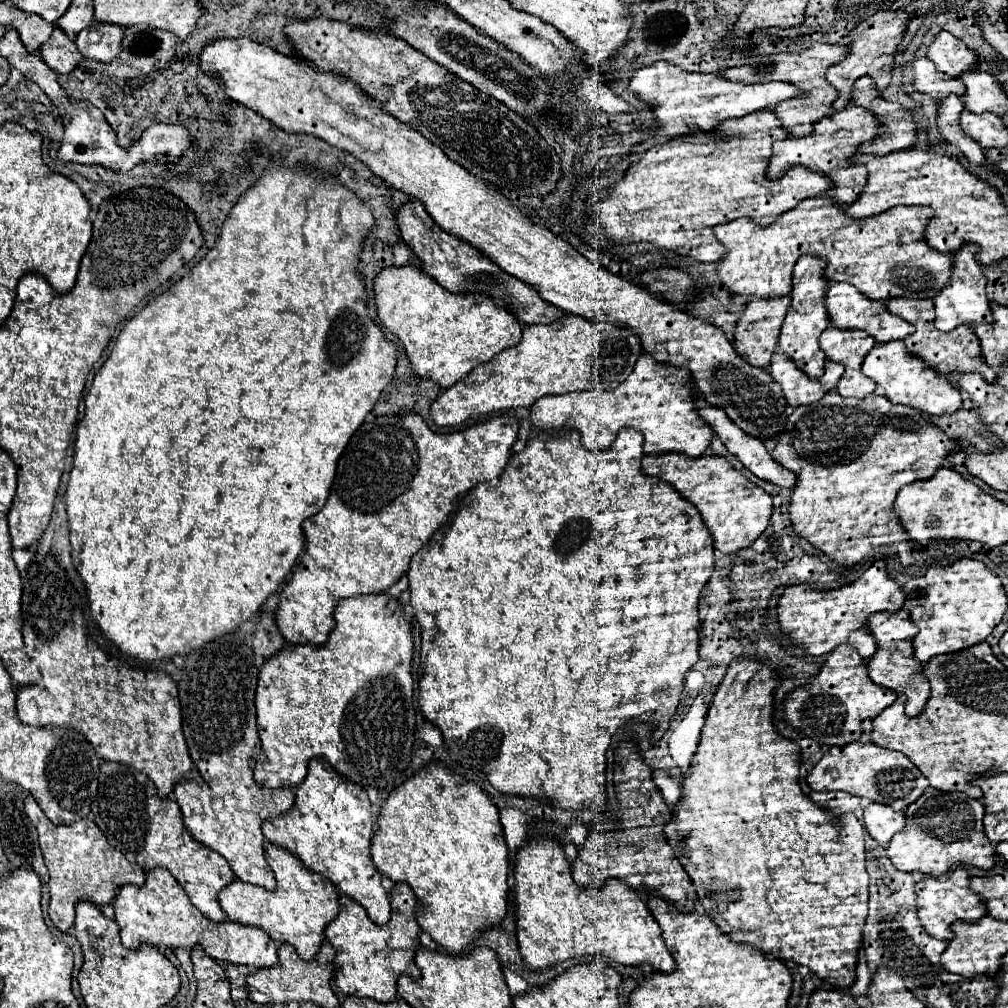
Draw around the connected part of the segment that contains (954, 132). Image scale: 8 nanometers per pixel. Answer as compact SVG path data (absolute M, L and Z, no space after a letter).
M950 95L948 99L940 101L938 105L938 129L942 133L942 137L956 145L970 163L978 163L978 165L984 165L986 163L986 157L982 153L982 147L972 141L972 137L968 137L962 129L960 129L960 113L964 111L964 105L960 105L960 97L954 97Z

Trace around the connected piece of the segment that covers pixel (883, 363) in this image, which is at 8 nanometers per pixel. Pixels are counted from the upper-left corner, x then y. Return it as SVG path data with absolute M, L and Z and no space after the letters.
M890 341L890 343L876 345L868 353L862 365L862 373L874 379L884 389L884 395L898 405L908 405L928 415L946 415L962 407L960 391L944 375L934 371L928 363L920 361L918 357L912 357L912 353L908 353L902 341Z

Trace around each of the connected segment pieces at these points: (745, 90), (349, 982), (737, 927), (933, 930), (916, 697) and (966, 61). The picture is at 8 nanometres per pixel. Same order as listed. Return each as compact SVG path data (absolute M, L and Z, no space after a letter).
M666 61L638 69L630 79L630 91L644 103L652 105L658 123L650 129L650 135L668 137L680 137L696 129L714 131L726 119L738 119L760 109L774 109L786 99L806 97L802 89L790 83L736 83L720 77L718 73L690 73Z
M394 883L390 893L392 917L386 925L374 925L366 911L350 897L338 895L340 911L330 925L326 925L326 939L336 951L334 959L334 987L342 995L370 997L380 1003L396 999L396 981L398 975L406 973L412 979L420 977L420 971L414 963L416 947L420 945L418 933L420 925L416 923L416 897L406 883Z
M738 657L730 663L718 693L714 695L710 703L710 711L706 717L706 723L702 727L702 735L698 741L698 747L694 751L690 769L682 781L682 797L678 805L674 807L674 813L670 821L664 827L666 837L670 839L670 827L676 827L676 841L680 841L678 847L678 859L684 865L686 873L690 875L698 901L702 903L704 911L716 921L716 925L730 935L734 941L754 945L756 949L764 951L766 955L786 961L792 959L798 965L806 965L814 975L818 975L822 981L830 983L836 989L848 991L848 987L854 983L856 975L856 957L862 947L862 929L864 919L868 913L868 873L866 873L866 851L864 851L864 829L854 813L846 815L834 815L832 811L820 807L810 797L806 797L798 785L798 767L800 767L800 747L782 737L778 729L774 727L774 691L780 685L780 673L774 665L766 665L764 661L750 661L744 657Z
M958 867L956 871L950 871L950 877L926 877L916 885L918 895L918 917L926 929L928 935L936 939L950 941L952 939L952 923L956 919L972 923L986 915L986 905L980 899L978 893L970 889L970 873L964 867Z
M900 609L896 613L876 613L868 619L868 627L872 635L878 641L878 651L868 661L868 675L874 683L888 687L896 693L904 693L908 697L906 701L906 715L918 717L924 711L924 705L930 697L930 683L924 677L924 665L916 661L912 653L912 641L916 637L916 625L910 619L910 613L906 609Z
M942 31L930 45L928 59L942 73L948 73L952 77L958 77L968 69L976 69L976 51L972 51L966 43L962 43L948 31Z

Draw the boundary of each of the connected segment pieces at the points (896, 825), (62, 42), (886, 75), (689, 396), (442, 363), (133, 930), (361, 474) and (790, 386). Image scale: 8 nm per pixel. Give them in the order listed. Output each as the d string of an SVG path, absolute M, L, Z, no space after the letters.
M872 803L870 807L864 809L864 825L866 825L866 831L870 833L870 837L886 849L890 839L898 831L904 829L906 813L904 811L894 811L888 805Z
M54 27L50 41L40 45L40 55L56 73L70 73L82 59L76 43L60 27Z
M876 11L870 21L864 21L854 29L854 43L850 45L850 55L844 61L840 61L838 65L830 67L828 73L826 73L826 79L840 93L838 101L832 105L836 111L844 109L852 101L854 81L864 77L864 75L874 79L878 91L884 91L886 87L890 87L892 69L894 69L894 53L896 53L900 41L904 39L906 25L908 25L910 19L912 19L912 15L906 13L906 11Z
M642 353L634 371L628 375L624 383L620 383L616 389L584 389L574 391L566 395L546 395L540 397L532 405L532 427L540 431L556 431L564 427L574 427L580 431L582 445L594 451L606 451L612 445L612 439L618 435L620 429L632 427L644 435L644 449L648 455L660 455L660 453L684 453L688 457L700 457L710 447L710 441L714 437L712 427L698 415L698 405L694 397L694 383L692 373L684 367L674 367L668 363L658 363L648 353Z
M388 267L374 279L380 321L404 343L412 369L442 389L452 387L474 367L488 363L500 351L522 339L522 325L484 293L452 293L420 267Z
M156 867L146 871L146 881L142 887L138 885L122 885L114 899L116 923L120 927L120 939L126 949L138 949L140 943L164 945L164 947L188 947L202 945L206 955L216 961L228 961L234 965L248 967L272 967L278 963L278 953L274 941L254 925L240 925L236 921L214 923L204 917L188 899L186 891L172 877L168 869Z
M406 409L400 411L398 415L374 415L374 413L368 413L364 423L358 427L358 431L352 435L352 439L348 441L344 453L340 455L338 459L338 473L336 473L336 479L334 479L334 485L330 489L330 497L326 501L326 505L310 519L306 519L302 523L302 531L304 531L304 537L306 537L306 549L304 553L300 555L300 563L298 567L294 569L292 573L292 579L286 583L284 591L280 593L280 603L278 603L278 609L276 609L276 623L278 623L278 629L280 633L284 635L286 643L292 643L292 645L304 645L304 643L312 643L312 645L322 645L324 641L328 641L328 635L330 631L334 629L334 607L340 599L346 599L346 597L356 597L356 595L364 595L364 593L380 593L380 591L386 591L390 585L394 585L406 571L408 571L408 563L412 559L412 555L426 545L426 541L430 541L430 537L434 535L434 531L446 523L448 515L458 507L458 501L474 487L478 485L482 479L498 479L512 455L512 445L518 437L518 419L512 417L512 415L500 415L500 417L492 417L488 421L482 421L482 423L476 423L476 425L470 425L466 427L464 431L452 431L452 433L438 433L438 431L432 431L424 419L418 415L418 413L408 413Z
M774 353L770 363L770 373L780 383L788 405L798 407L798 405L816 403L830 389L834 389L844 373L844 365L828 361L826 373L820 379L812 379L804 371L800 371L788 357L784 357L784 353Z

